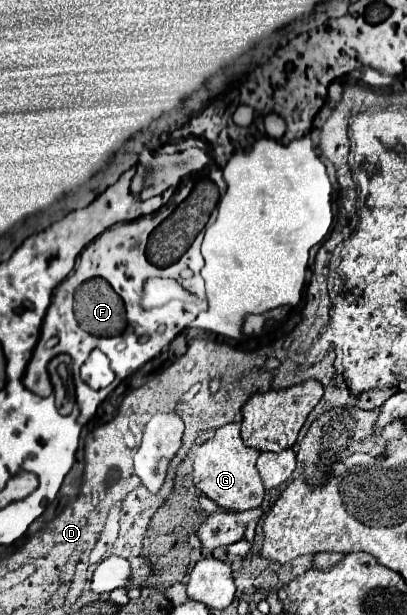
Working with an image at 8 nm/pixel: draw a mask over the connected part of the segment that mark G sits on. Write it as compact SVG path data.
M228 423L216 429L214 437L204 441L196 449L194 457L194 485L210 497L218 507L228 511L256 509L264 497L264 485L256 471L256 459L260 451L250 449L240 439L240 423Z

